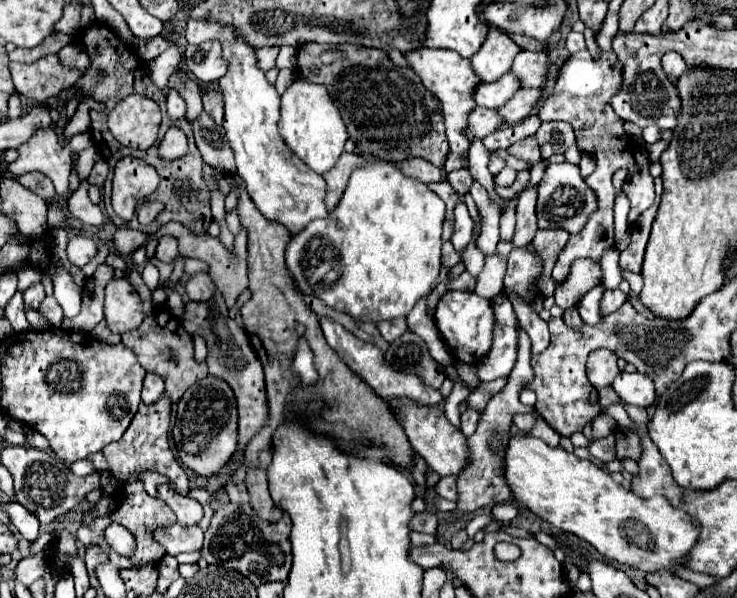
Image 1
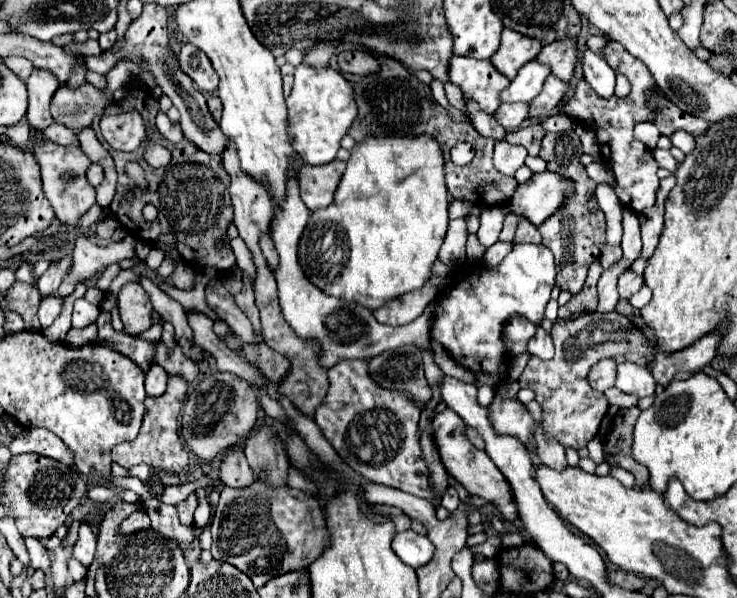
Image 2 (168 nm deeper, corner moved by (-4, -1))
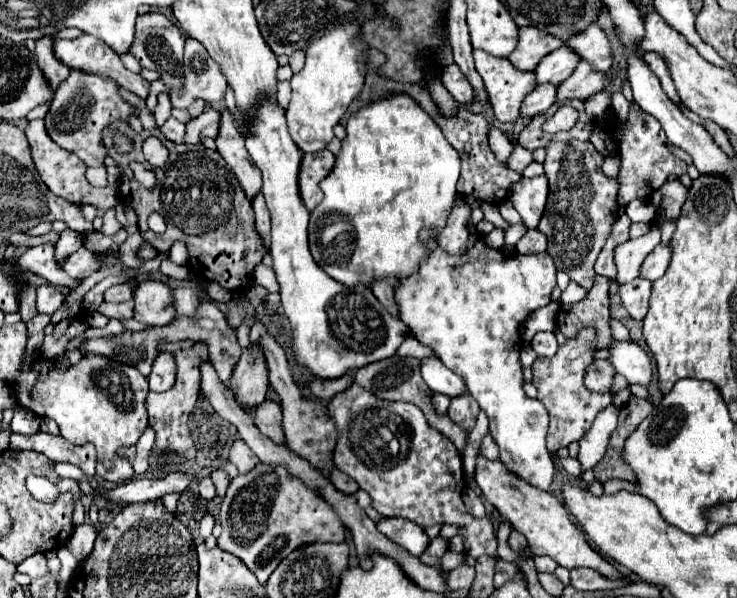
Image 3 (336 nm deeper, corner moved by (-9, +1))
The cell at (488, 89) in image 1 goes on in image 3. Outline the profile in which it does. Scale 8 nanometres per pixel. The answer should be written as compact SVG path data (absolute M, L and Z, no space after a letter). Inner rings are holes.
M562 46L540 62L540 68L536 68L536 80L562 84L564 78L568 78L576 70L580 60L582 58L578 52L574 52L570 46Z

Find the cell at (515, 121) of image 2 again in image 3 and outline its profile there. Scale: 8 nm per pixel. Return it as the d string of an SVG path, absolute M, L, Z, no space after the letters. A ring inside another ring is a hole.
M540 84L540 86L536 86L536 90L532 94L528 94L528 98L524 100L522 116L532 118L532 116L552 108L556 104L556 90L558 90L556 84Z

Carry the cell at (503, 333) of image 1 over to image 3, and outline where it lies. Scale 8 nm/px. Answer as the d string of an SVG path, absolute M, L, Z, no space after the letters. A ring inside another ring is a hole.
M550 302L544 308L538 308L536 312L532 312L524 324L524 340L530 342L534 338L536 332L542 330L556 330L556 314L558 314L558 304Z

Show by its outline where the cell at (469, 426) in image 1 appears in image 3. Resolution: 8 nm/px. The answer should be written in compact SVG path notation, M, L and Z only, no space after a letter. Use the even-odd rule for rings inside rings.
M488 434L484 440L482 440L482 448L480 448L480 454L488 460L498 460L498 446L494 442L494 438Z

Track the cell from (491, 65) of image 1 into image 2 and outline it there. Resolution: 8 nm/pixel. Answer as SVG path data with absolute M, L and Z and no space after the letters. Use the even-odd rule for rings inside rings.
M505 28L501 32L501 46L491 56L491 62L503 76L511 80L517 74L517 70L523 64L531 62L539 52L541 52L541 44L537 40L519 36L519 32Z

